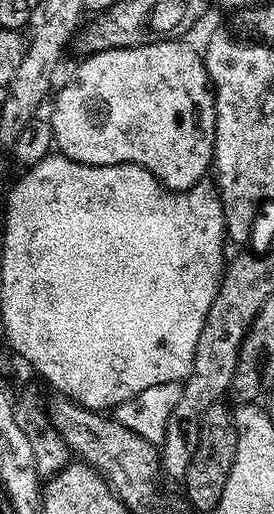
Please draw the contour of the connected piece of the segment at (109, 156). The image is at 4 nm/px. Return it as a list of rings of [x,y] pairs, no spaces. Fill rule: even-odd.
[[[166,39],[153,45],[141,45],[140,47],[111,47],[107,51],[98,51],[95,55],[88,55],[82,60],[83,64],[75,71],[75,76],[60,89],[56,90],[55,104],[51,107],[49,118],[51,128],[55,134],[55,147],[58,154],[64,155],[75,163],[84,163],[94,167],[105,165],[117,165],[118,163],[132,163],[141,165],[153,177],[159,180],[170,191],[190,191],[192,187],[204,182],[203,175],[212,170],[215,157],[215,92],[211,85],[211,79],[207,75],[207,66],[203,63],[203,56],[197,50],[187,44],[183,39]]]

